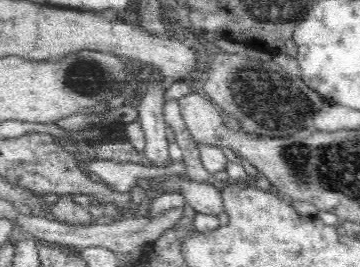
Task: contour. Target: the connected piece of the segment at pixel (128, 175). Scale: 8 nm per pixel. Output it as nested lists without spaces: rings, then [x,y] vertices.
[[[103,160],[92,164],[92,171],[94,171],[94,174],[98,174],[100,181],[106,183],[109,188],[116,189],[121,193],[129,191],[130,186],[138,183],[139,179],[148,180],[171,174],[186,175],[185,169],[186,165],[183,160],[172,165],[162,166],[162,168],[158,166],[148,167],[130,162],[126,164],[104,162]]]

